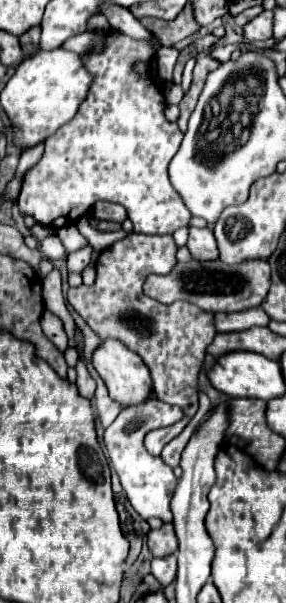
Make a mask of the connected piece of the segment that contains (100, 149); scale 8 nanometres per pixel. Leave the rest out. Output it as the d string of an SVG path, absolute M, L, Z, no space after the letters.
M118 33L106 39L102 53L88 53L82 59L94 73L90 93L74 121L46 139L42 161L26 173L18 197L20 213L58 229L76 223L96 201L104 199L124 205L138 233L172 235L180 227L190 227L192 213L168 179L168 163L184 135L176 123L166 121L160 87L134 71L138 61L152 59L152 45L138 45Z

